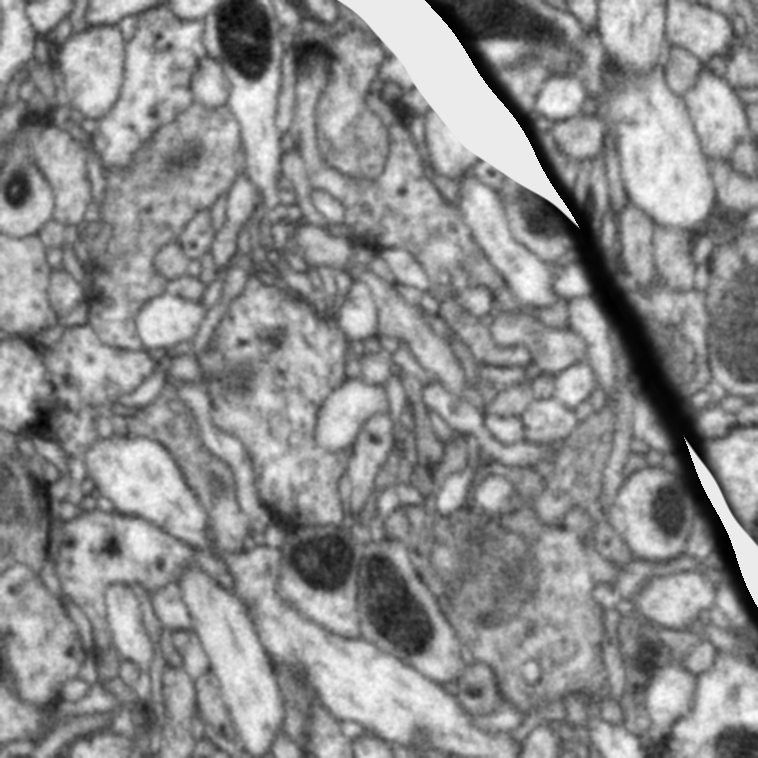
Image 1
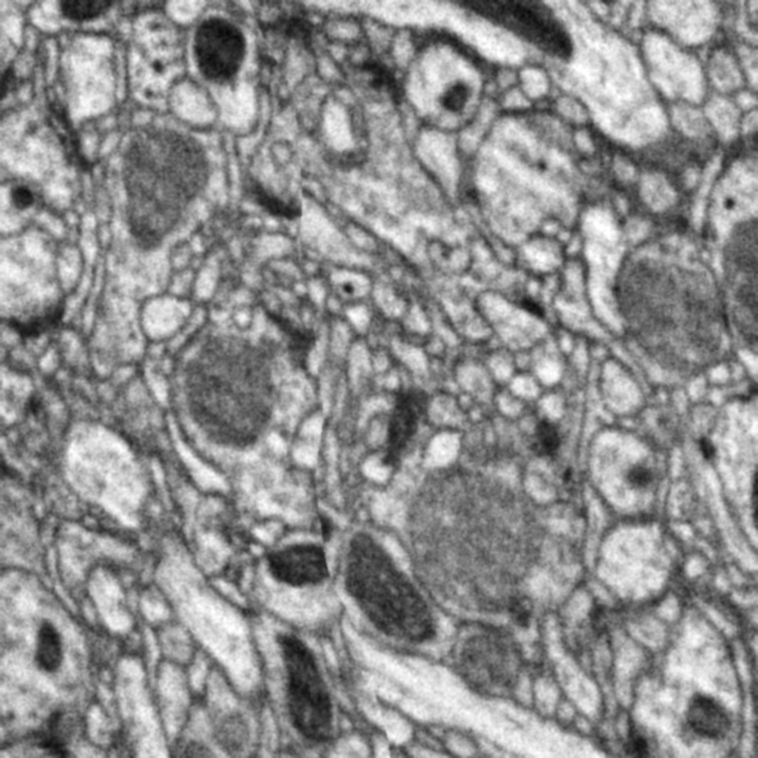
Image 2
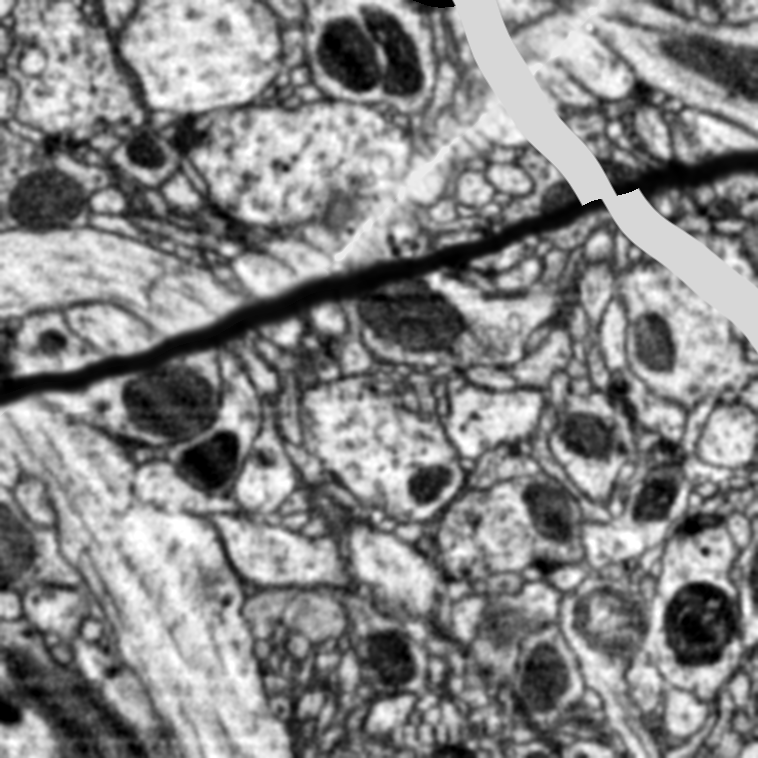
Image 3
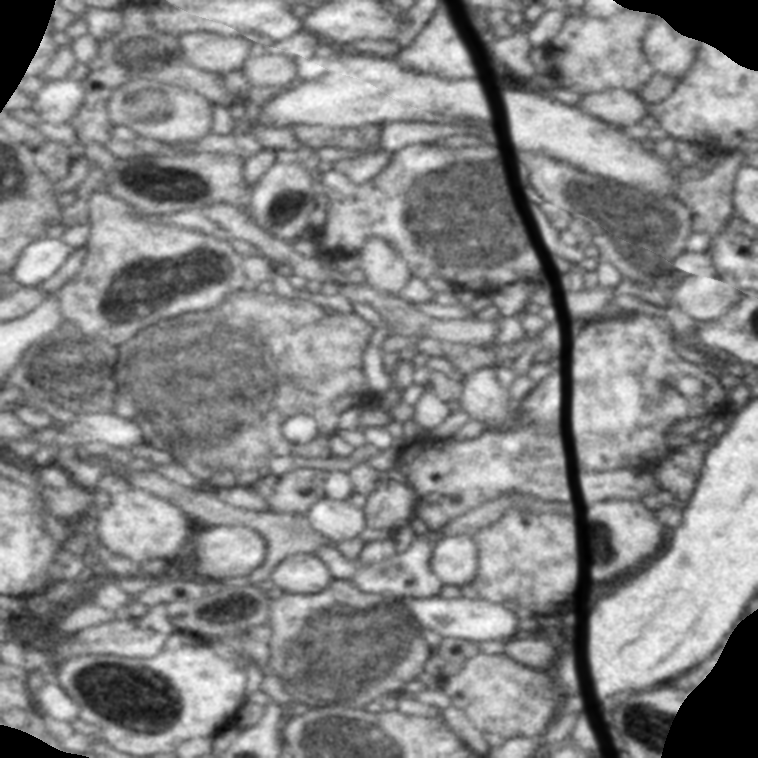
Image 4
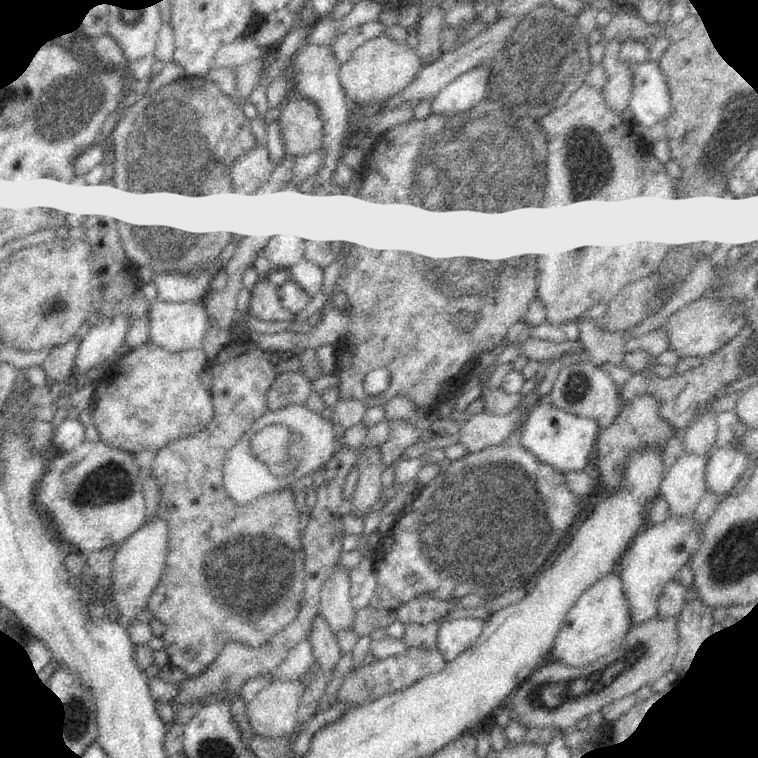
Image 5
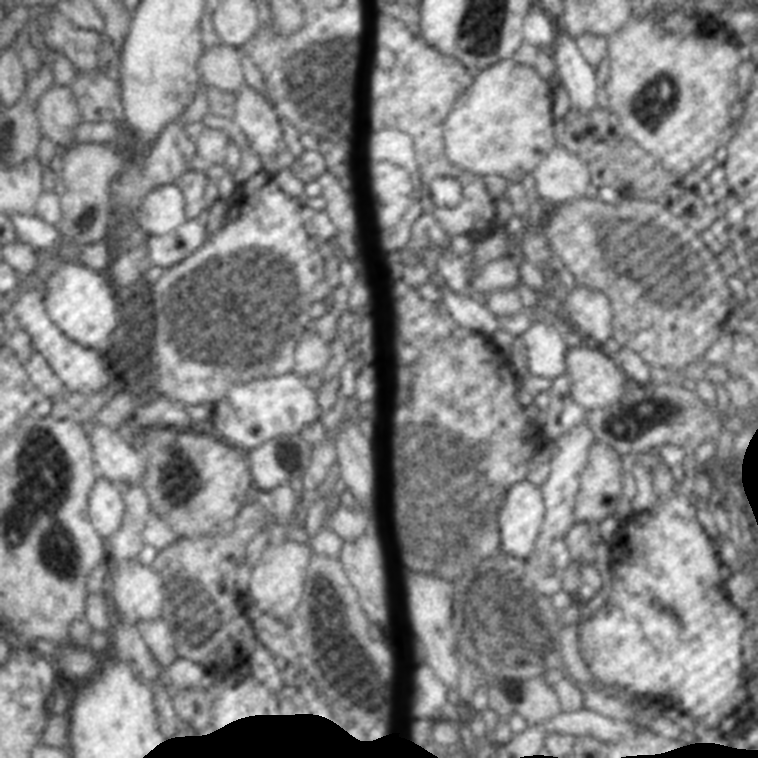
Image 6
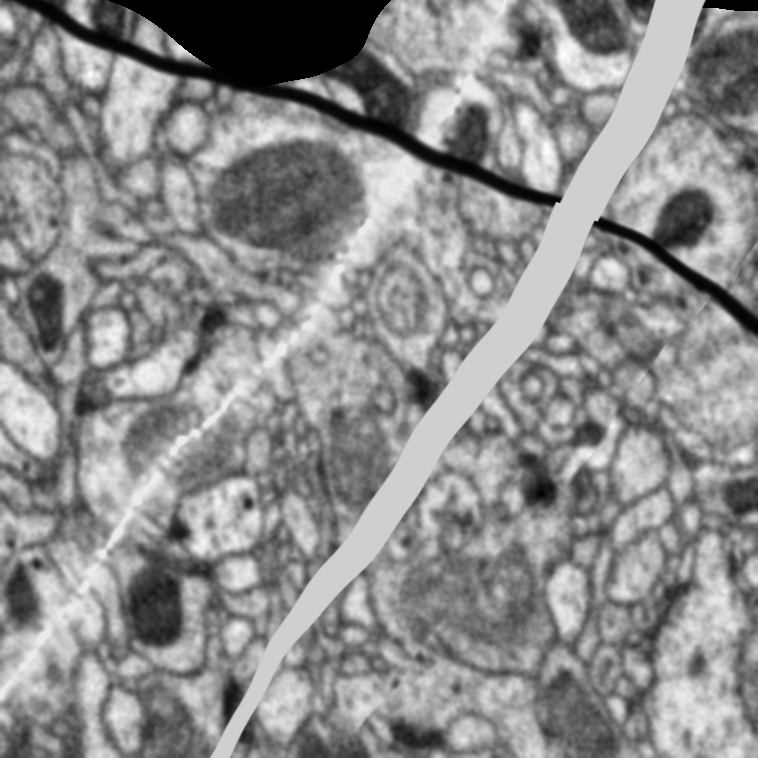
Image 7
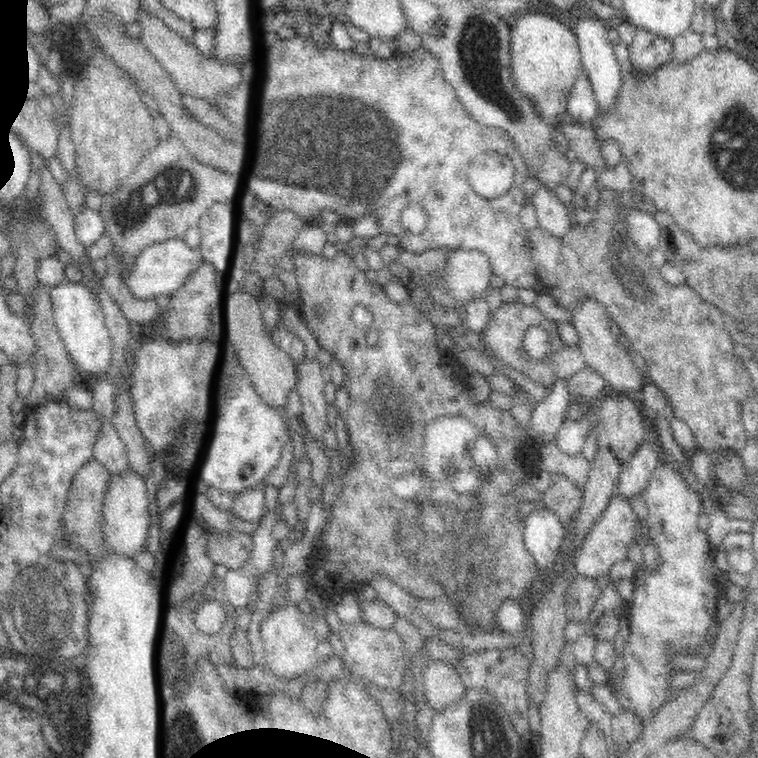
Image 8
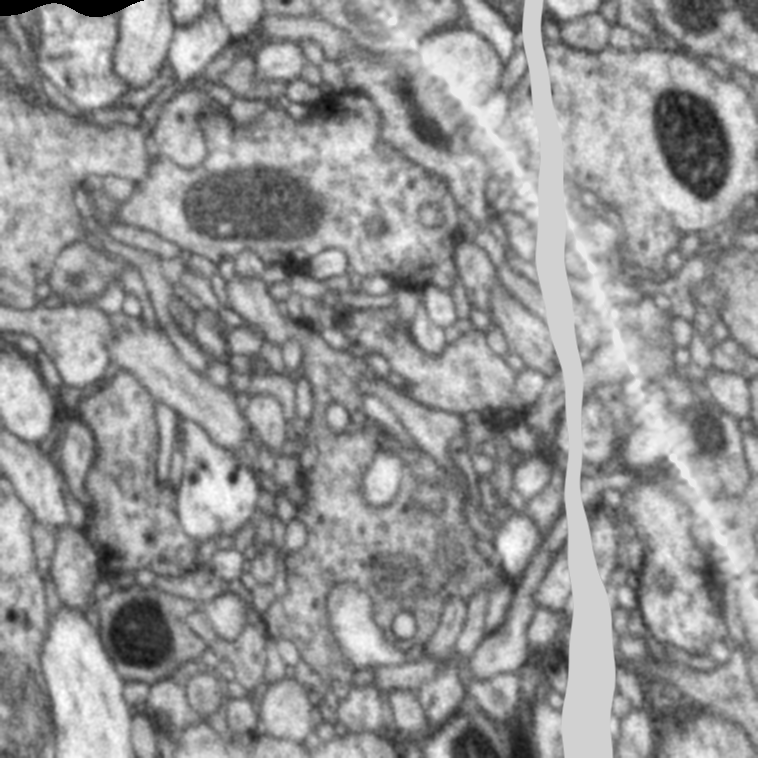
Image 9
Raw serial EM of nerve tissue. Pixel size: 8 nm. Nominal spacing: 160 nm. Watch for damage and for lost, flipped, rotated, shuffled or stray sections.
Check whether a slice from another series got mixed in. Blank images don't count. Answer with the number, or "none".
3

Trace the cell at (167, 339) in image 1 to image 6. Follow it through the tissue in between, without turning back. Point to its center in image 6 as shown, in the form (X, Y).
(162, 211)

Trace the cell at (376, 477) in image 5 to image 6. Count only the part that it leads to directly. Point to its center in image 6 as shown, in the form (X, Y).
(340, 210)

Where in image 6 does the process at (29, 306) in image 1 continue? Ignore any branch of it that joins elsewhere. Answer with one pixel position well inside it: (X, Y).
(13, 192)

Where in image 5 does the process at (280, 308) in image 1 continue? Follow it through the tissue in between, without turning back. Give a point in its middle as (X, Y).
(490, 521)

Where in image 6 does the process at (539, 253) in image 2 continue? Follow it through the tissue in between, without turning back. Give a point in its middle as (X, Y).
(563, 178)

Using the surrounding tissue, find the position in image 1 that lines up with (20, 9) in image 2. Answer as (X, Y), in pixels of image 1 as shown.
(22, 6)

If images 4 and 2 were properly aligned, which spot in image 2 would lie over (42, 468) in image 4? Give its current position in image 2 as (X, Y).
(601, 656)

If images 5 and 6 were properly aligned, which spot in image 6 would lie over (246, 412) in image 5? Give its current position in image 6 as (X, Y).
(432, 189)

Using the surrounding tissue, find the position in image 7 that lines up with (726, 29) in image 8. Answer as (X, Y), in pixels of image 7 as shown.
(692, 92)

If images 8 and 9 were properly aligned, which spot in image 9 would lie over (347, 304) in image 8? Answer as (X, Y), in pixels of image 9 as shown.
(310, 359)

